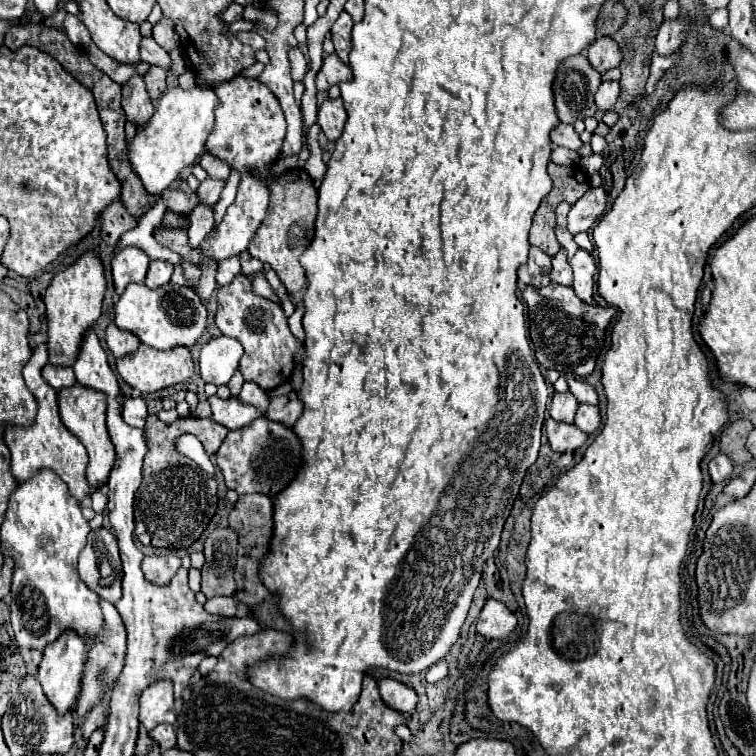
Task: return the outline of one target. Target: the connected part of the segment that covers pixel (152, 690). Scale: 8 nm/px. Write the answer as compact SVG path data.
M158 681L142 691L140 699L140 723L146 731L152 731L160 723L174 723L174 697L168 681Z

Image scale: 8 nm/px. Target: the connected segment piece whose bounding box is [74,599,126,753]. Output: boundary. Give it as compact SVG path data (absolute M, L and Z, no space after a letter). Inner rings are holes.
M100 599L100 609L102 609L102 633L94 639L94 645L88 649L88 657L82 669L82 693L78 697L76 703L76 729L74 729L74 745L80 749L80 753L84 753L84 737L82 737L82 721L86 717L86 713L92 709L92 705L96 705L114 685L114 681L118 679L122 665L124 665L124 653L126 653L126 629L122 625L122 619L118 617L118 611L114 609L112 603Z

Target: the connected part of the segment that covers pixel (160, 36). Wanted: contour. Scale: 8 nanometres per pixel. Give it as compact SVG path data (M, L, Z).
M162 19L158 25L154 25L152 37L154 37L154 41L156 41L162 49L166 49L166 51L176 49L176 47L178 47L178 41L180 41L178 33L174 31L174 23L172 23L172 21L166 21L166 19Z

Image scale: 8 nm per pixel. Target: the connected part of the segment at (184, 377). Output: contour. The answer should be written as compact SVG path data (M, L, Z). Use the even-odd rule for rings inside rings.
M140 345L136 353L116 361L116 371L124 379L124 383L128 383L132 389L138 389L142 393L156 393L170 385L188 383L188 379L194 373L194 361L192 361L190 349L186 347L178 347L170 351L156 351L156 349L150 349L148 345Z

